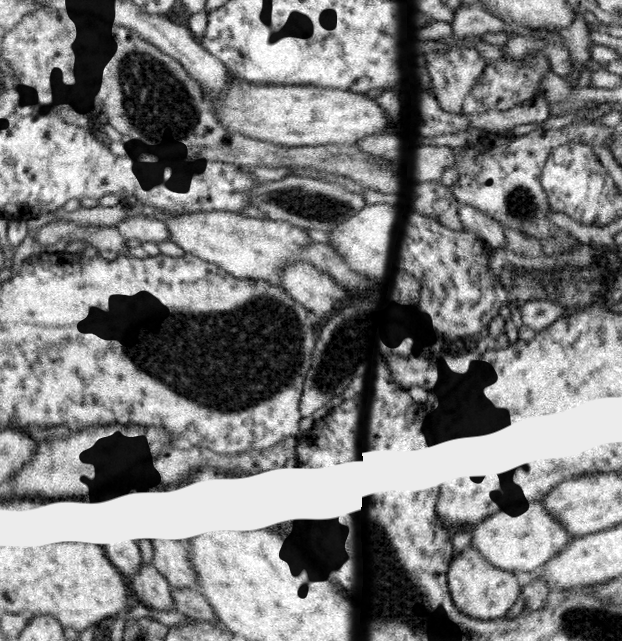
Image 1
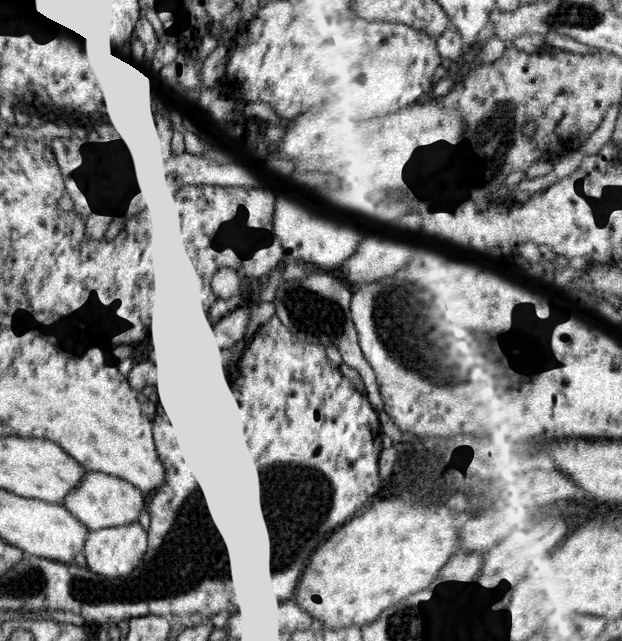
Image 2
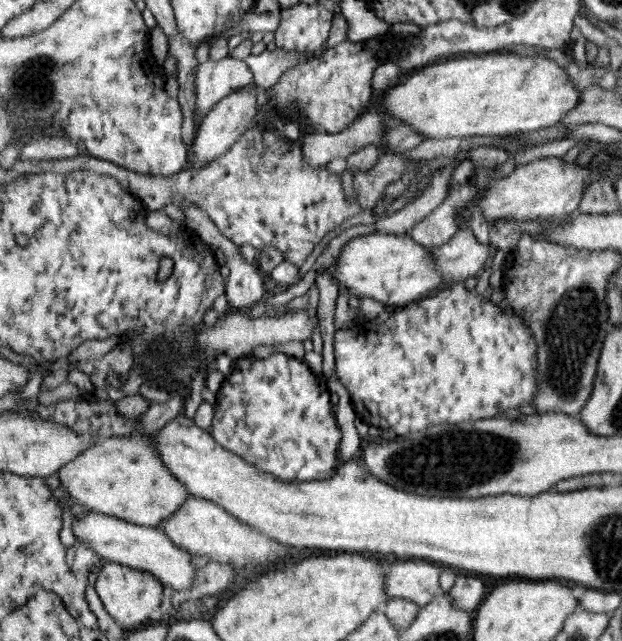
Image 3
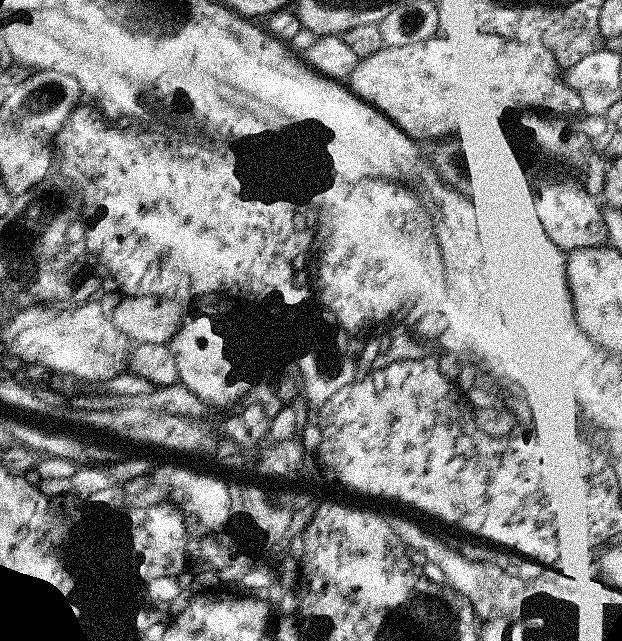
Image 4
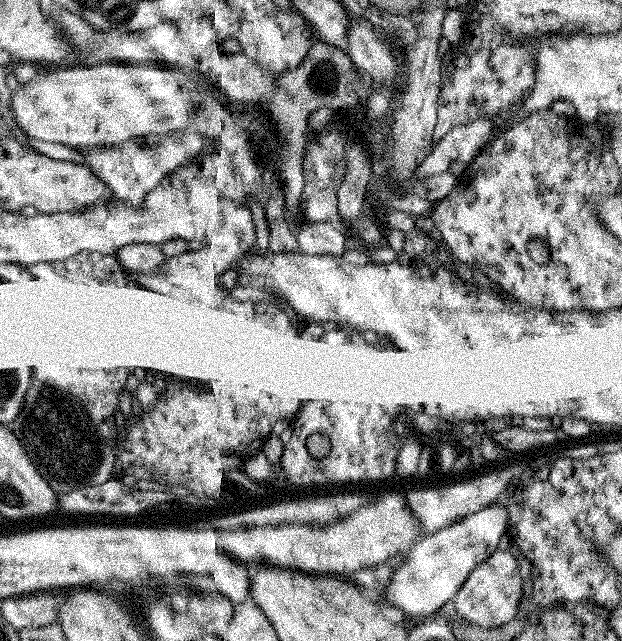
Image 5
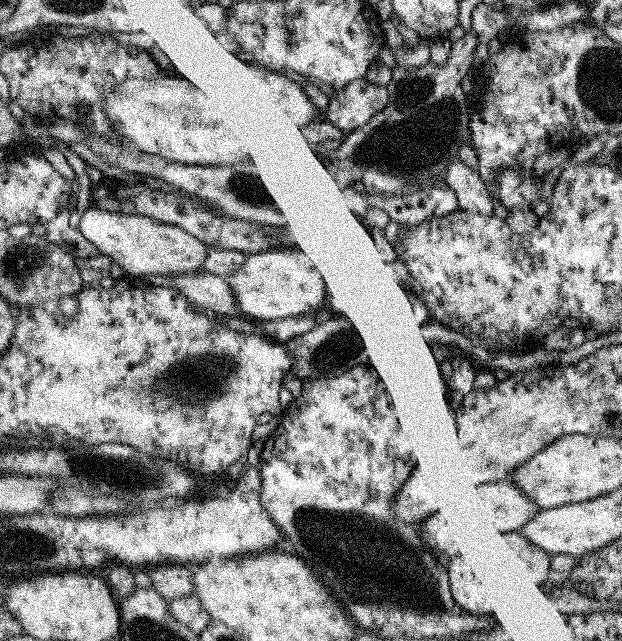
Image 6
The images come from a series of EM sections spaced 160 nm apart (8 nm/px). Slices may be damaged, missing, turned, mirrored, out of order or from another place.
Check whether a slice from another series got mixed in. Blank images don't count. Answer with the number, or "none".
none

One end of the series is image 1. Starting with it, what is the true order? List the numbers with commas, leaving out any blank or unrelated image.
1, 2, 6, 4, 3, 5

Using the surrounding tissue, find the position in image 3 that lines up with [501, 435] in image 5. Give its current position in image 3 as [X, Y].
[121, 407]

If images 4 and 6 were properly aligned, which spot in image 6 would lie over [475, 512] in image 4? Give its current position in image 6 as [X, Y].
[588, 255]

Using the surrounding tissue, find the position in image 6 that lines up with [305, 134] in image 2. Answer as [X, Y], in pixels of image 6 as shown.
[324, 111]

